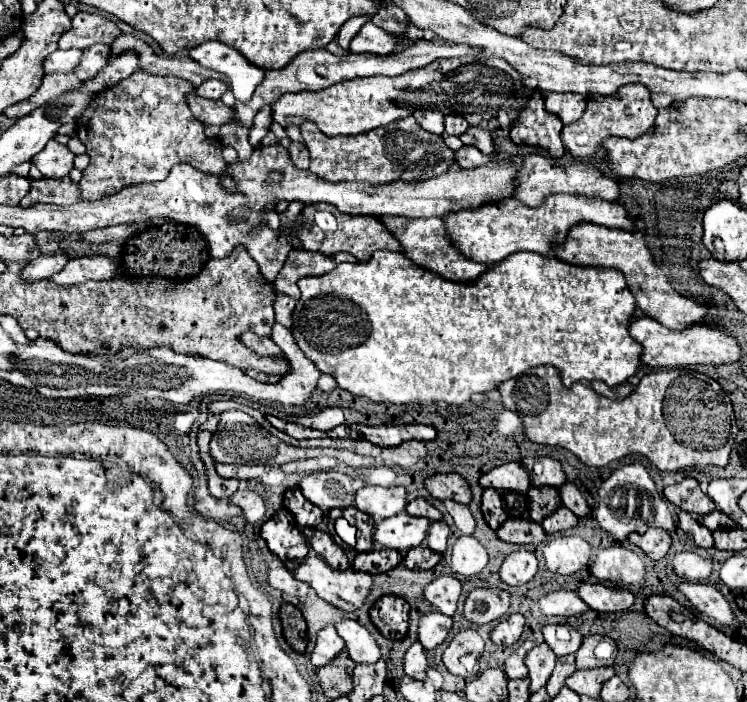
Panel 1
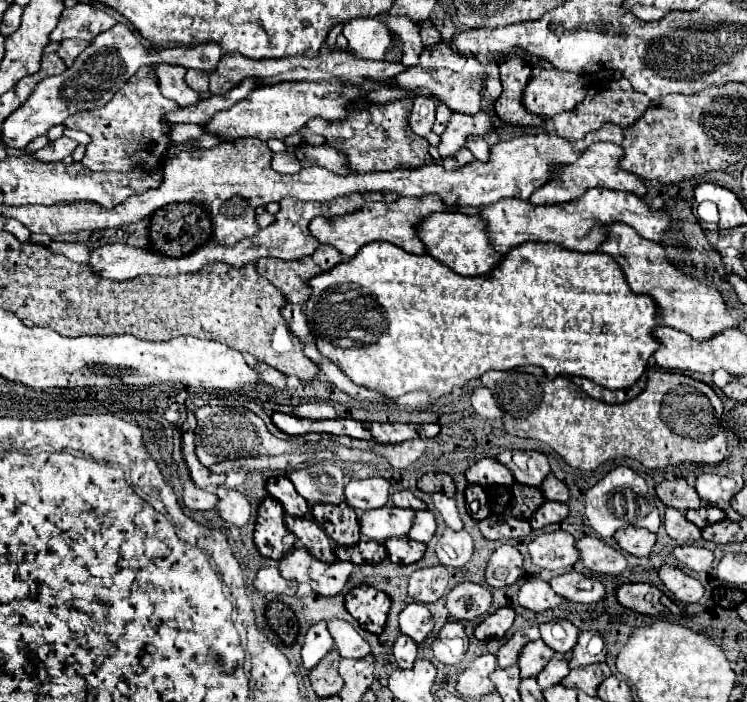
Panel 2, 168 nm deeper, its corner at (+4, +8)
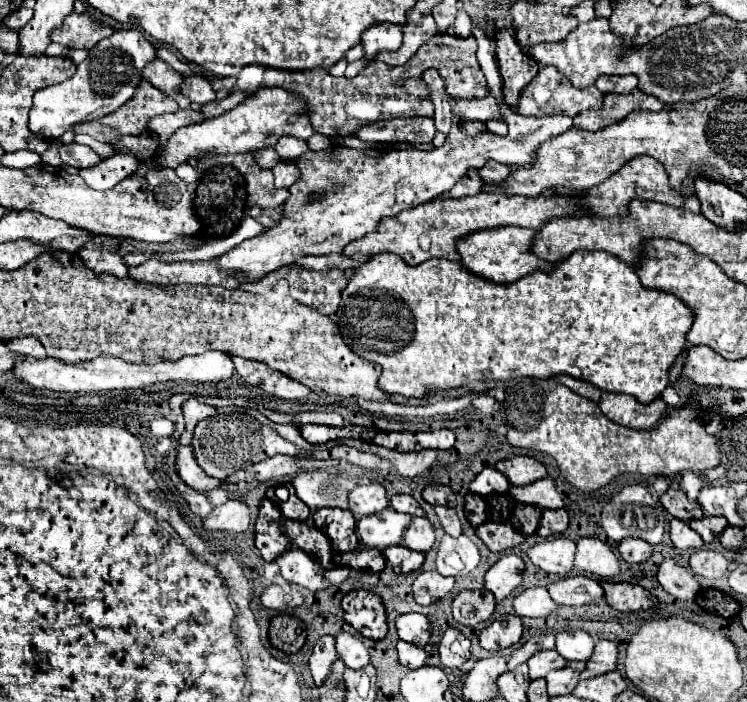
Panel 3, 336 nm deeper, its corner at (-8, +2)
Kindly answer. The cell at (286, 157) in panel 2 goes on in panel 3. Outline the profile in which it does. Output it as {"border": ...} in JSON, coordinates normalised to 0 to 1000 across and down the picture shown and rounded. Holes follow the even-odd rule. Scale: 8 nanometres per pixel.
{"border":[[[372,231],[364,239],[364,248],[367,248],[369,268],[386,268],[396,259],[396,254],[402,254],[402,242],[396,242],[396,236],[386,231]]]}

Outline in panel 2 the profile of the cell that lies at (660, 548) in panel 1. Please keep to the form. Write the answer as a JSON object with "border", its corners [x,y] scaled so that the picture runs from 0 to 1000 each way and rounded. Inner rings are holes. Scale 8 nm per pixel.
{"border":[[[838,749],[825,758],[825,772],[833,783],[843,786],[846,792],[870,792],[876,775],[878,775],[878,761],[865,755],[865,752],[851,752],[851,749]]]}

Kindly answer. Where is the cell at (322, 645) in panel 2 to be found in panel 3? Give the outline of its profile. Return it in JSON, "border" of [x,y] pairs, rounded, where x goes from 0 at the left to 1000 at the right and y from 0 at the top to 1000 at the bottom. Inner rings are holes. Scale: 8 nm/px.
{"border":[[[447,906],[426,909],[426,915],[420,917],[420,926],[415,932],[415,943],[412,943],[423,977],[428,977],[434,972],[434,966],[439,963],[442,949],[450,937],[452,937],[452,932],[447,923]]]}

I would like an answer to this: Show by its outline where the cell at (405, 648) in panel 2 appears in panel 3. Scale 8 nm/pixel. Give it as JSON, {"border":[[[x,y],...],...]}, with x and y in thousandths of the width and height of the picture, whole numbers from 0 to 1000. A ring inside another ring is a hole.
{"border":[[[533,912],[533,934],[535,934],[535,946],[549,952],[549,954],[557,954],[557,952],[565,952],[568,949],[568,940],[570,940],[570,929],[560,920],[552,920],[546,915],[538,915]]]}

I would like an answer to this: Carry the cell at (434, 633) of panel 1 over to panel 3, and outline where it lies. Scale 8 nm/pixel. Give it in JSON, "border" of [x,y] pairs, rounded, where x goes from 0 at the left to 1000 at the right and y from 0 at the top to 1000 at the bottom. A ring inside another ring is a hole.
{"border":[[[557,872],[538,875],[530,880],[530,897],[533,897],[535,912],[565,923],[565,920],[570,920],[573,909],[576,909],[576,883]]]}

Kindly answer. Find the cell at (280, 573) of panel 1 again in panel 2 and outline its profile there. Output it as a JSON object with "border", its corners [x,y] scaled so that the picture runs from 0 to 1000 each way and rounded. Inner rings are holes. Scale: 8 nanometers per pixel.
{"border":[[[356,806],[351,809],[343,823],[340,823],[340,838],[351,843],[364,843],[364,846],[396,846],[399,835],[396,829],[380,826],[372,815],[372,806]]]}

